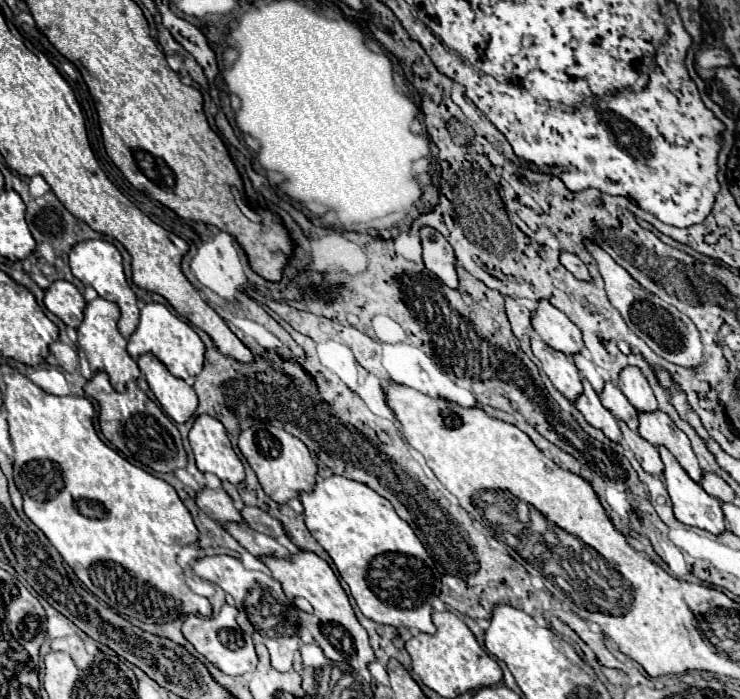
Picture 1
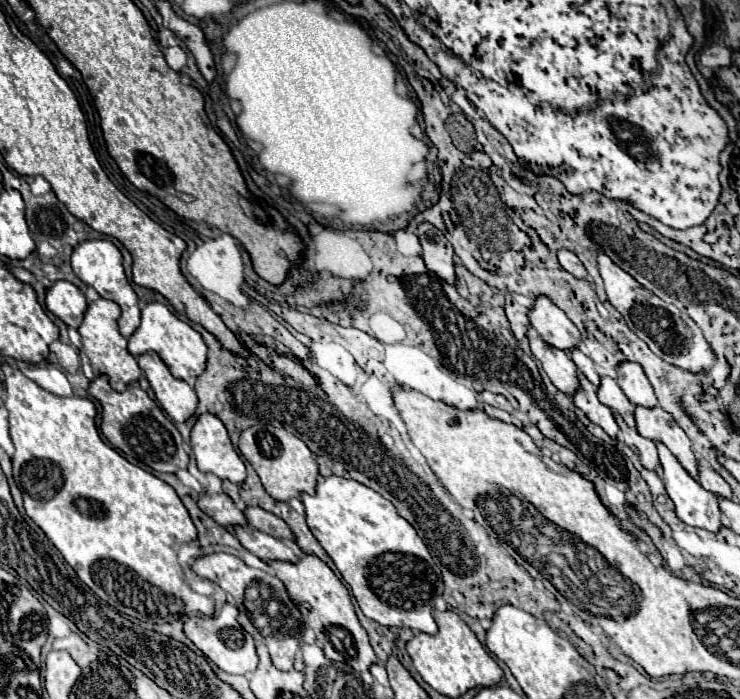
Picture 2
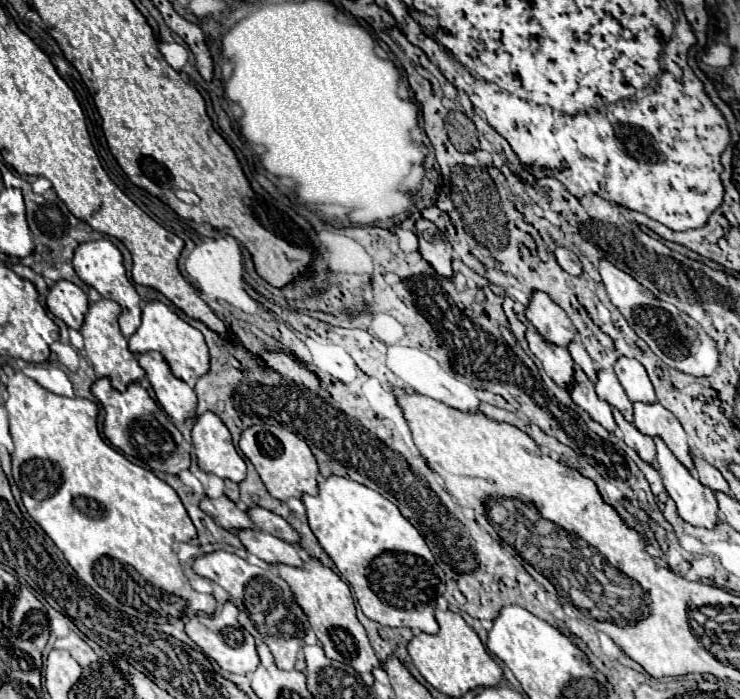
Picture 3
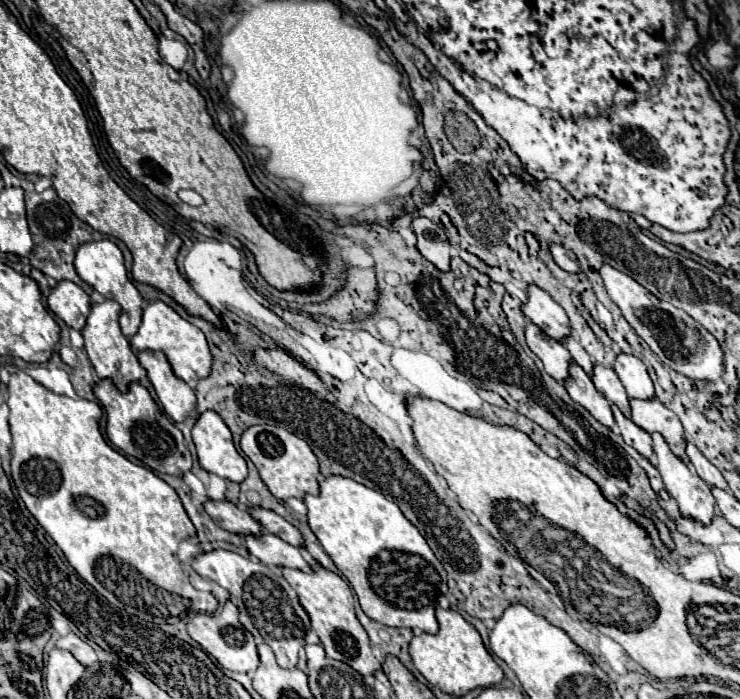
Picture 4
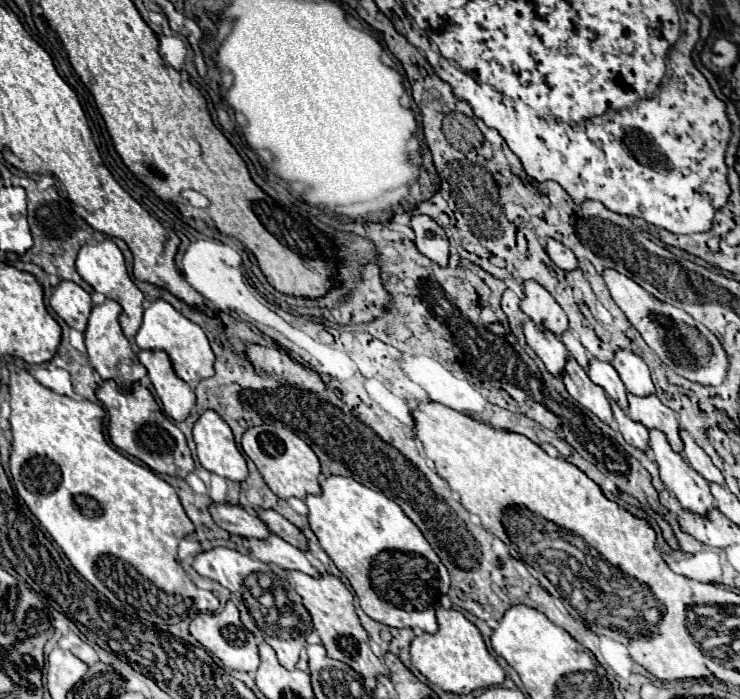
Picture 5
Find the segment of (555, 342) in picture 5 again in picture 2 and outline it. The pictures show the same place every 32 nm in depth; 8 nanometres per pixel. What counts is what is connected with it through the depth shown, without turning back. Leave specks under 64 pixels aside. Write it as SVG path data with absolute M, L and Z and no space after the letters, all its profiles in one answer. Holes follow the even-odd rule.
M534 330L528 332L528 342L532 354L542 362L542 368L552 380L552 384L564 394L572 396L580 384L578 384L578 368L572 362L570 354L562 352L560 348L550 348L550 344L546 344Z

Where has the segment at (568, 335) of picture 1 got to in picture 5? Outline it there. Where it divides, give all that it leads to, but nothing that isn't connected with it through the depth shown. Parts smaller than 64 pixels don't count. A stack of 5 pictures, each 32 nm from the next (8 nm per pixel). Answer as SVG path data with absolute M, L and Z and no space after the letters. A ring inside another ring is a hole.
M524 280L524 298L520 304L522 312L534 322L542 324L556 336L568 328L568 318L554 296L534 280Z

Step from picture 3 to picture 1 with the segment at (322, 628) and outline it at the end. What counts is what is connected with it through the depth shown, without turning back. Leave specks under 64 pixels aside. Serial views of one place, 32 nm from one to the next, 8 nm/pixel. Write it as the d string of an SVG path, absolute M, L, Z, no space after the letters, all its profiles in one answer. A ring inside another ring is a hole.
M298 552L292 554L292 558L262 558L262 562L272 570L272 576L282 584L286 596L290 600L294 598L306 598L312 604L312 614L304 618L304 622L314 630L316 644L324 650L324 656L336 662L348 662L356 672L364 670L370 662L376 660L374 650L370 648L368 634L360 626L360 622L354 616L354 608L350 604L350 598L346 590L342 588L340 580L332 572L332 568L318 558L312 552Z

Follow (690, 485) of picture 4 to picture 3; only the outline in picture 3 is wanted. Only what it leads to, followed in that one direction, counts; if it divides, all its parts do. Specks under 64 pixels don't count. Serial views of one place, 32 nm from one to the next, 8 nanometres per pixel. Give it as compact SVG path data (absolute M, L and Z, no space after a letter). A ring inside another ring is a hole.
M654 436L654 444L656 444L656 462L658 462L658 470L660 476L664 480L664 488L670 494L670 498L676 502L678 506L678 514L694 524L694 526L704 526L704 528L712 528L718 520L718 504L714 498L714 492L710 488L706 488L700 480L696 480L692 476L692 472L670 452L670 448L664 444L664 440L660 436Z

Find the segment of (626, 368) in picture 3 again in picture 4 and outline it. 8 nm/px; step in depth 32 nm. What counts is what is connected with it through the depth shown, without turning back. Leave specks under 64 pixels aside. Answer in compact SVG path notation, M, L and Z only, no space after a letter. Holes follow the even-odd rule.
M618 354L612 366L622 380L630 398L654 398L654 384L648 376L648 368L636 356Z

